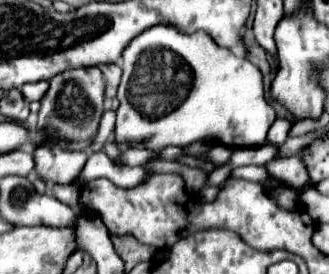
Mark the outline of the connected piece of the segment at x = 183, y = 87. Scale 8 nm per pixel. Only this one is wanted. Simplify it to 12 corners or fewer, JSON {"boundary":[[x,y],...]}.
{"boundary":[[159,24],[123,52],[115,142],[263,146],[261,72]]}

